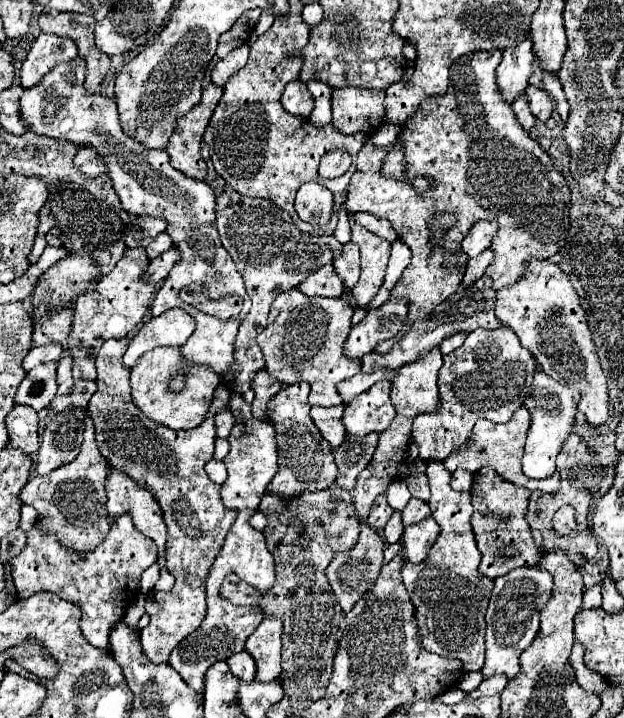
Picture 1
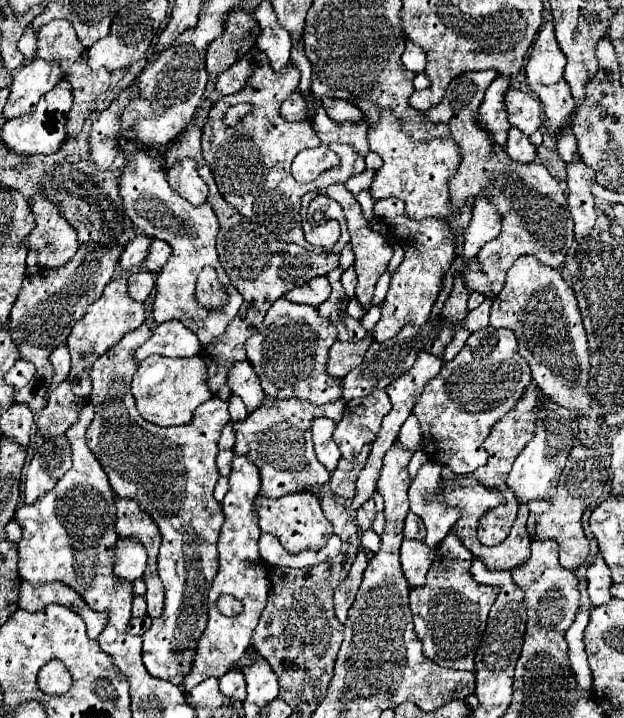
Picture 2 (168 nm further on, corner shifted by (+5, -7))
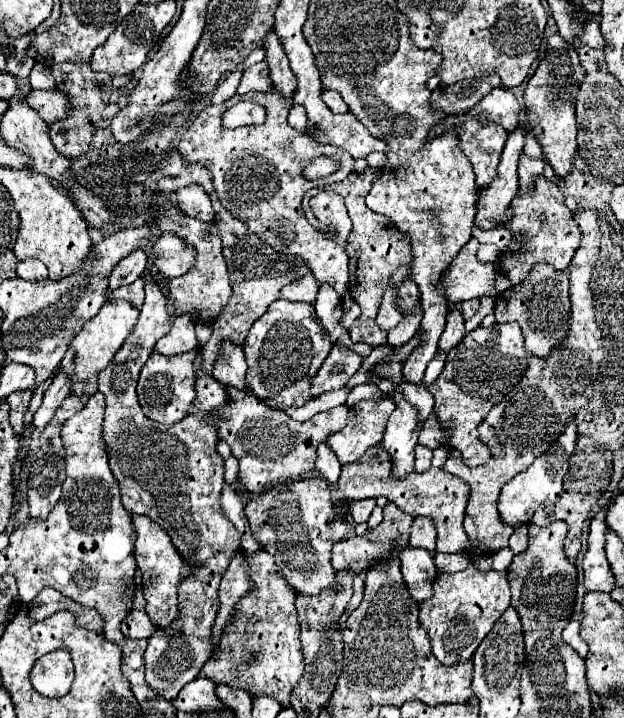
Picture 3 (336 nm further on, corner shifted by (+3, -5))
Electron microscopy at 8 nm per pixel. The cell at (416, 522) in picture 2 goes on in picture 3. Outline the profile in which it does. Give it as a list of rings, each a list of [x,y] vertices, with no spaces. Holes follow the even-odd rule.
[[[416,516],[412,524],[412,534],[410,534],[410,546],[412,548],[424,548],[428,552],[436,550],[436,526],[432,518],[426,516]]]

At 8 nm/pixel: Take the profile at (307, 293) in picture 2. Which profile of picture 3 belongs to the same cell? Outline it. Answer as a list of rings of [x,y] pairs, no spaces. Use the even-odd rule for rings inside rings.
[[[306,274],[304,278],[298,278],[298,280],[286,284],[280,290],[280,298],[290,300],[290,302],[308,302],[308,304],[314,304],[316,294],[318,294],[318,284],[312,278],[312,274]]]

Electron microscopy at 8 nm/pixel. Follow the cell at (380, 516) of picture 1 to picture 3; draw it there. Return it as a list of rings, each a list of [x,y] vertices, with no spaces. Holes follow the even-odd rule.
[[[354,500],[350,504],[350,516],[354,518],[354,522],[368,522],[372,510],[376,506],[376,500]]]

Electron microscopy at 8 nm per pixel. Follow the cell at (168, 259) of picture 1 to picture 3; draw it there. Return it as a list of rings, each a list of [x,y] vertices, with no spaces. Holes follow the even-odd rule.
[[[138,278],[138,280],[132,282],[130,286],[124,286],[124,288],[120,288],[120,290],[110,292],[108,298],[112,298],[112,300],[124,298],[124,300],[132,302],[132,306],[136,306],[136,308],[140,310],[140,308],[142,308],[142,302],[144,302],[144,280]]]

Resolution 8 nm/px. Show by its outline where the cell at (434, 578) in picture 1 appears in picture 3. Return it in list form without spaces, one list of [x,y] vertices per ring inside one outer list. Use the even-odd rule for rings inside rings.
[[[470,564],[462,572],[436,578],[432,600],[420,604],[420,624],[428,630],[434,656],[442,664],[454,664],[460,658],[472,658],[478,644],[492,630],[496,620],[506,612],[508,606],[510,586],[506,572],[484,574]]]

